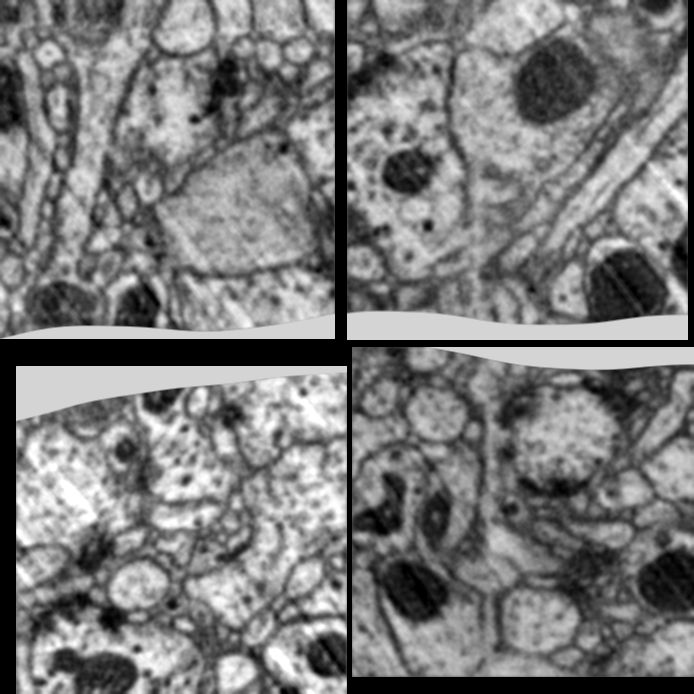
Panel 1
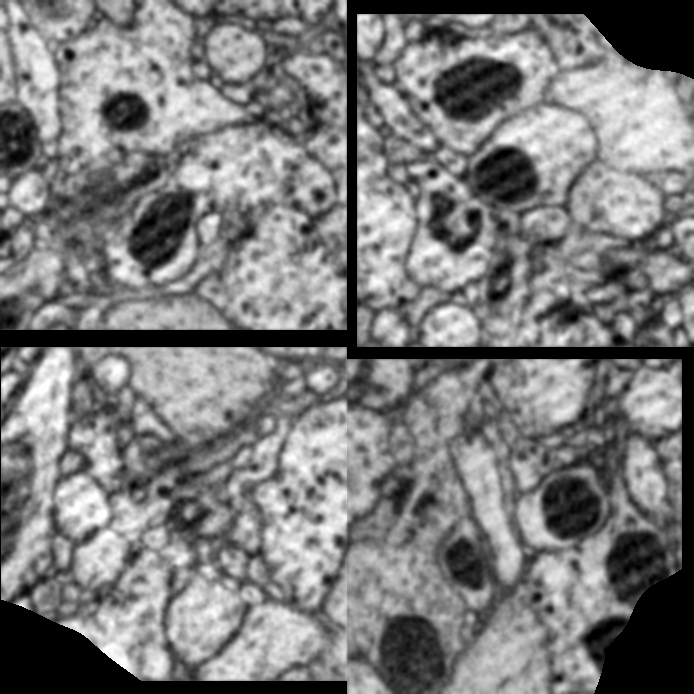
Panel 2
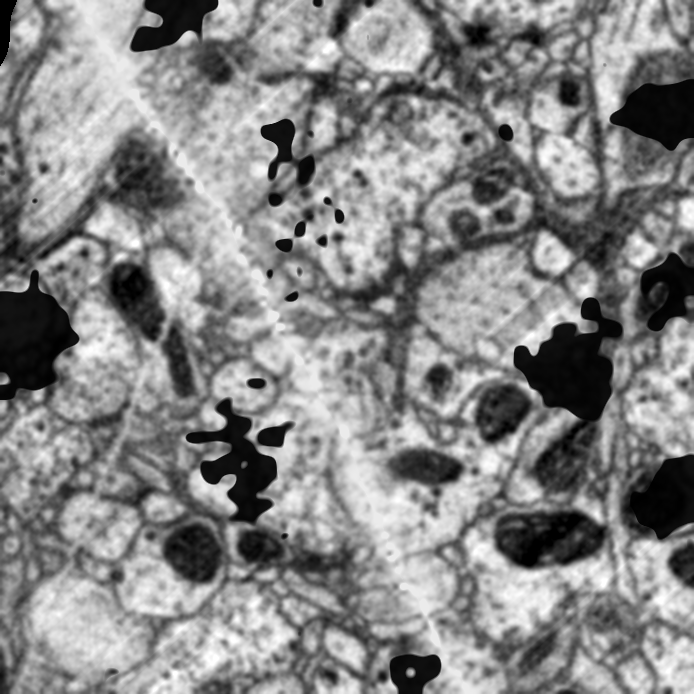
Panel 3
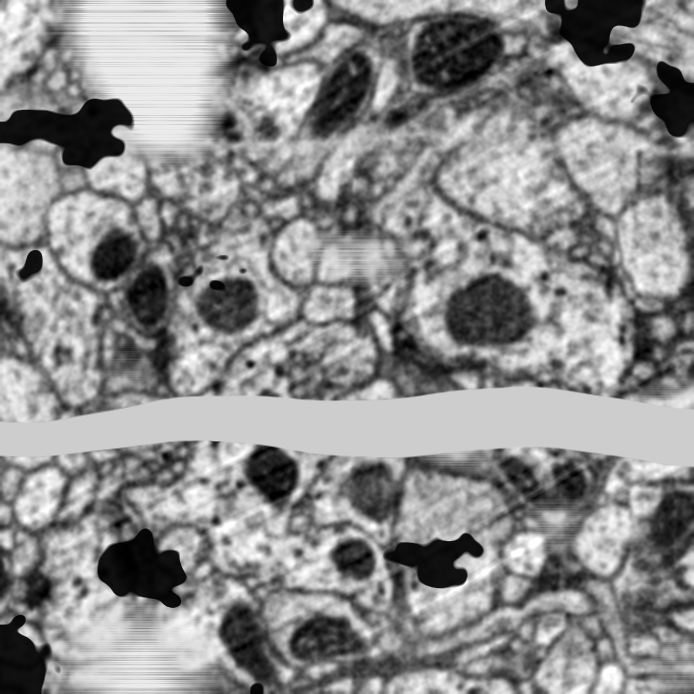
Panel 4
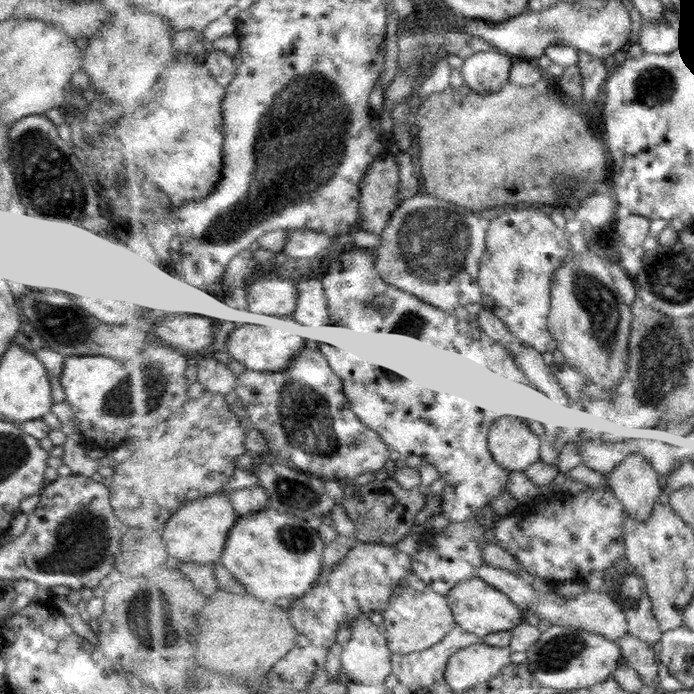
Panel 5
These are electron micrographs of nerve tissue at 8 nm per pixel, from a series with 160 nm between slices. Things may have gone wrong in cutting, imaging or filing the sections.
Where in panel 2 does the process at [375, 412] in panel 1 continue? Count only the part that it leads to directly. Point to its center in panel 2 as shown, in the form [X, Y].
[388, 327]

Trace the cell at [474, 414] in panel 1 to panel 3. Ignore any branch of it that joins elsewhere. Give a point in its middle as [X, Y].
[239, 384]

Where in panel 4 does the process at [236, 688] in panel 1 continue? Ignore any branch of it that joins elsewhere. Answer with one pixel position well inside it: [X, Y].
[40, 497]

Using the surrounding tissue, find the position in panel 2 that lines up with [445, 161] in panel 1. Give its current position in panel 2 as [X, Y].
[358, 540]

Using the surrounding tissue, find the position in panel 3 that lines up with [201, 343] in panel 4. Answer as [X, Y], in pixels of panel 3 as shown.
[308, 512]

